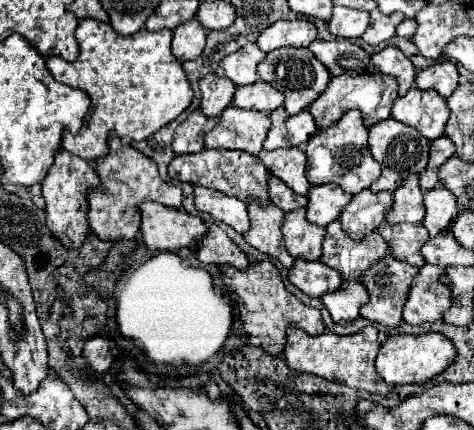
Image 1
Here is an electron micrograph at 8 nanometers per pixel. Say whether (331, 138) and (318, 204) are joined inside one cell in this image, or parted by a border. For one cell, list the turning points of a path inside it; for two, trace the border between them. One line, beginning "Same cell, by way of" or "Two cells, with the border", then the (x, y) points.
Two cells, with the border (310, 186), (323, 184), (337, 184), (337, 186), (340, 186), (345, 192), (348, 192), (349, 194), (353, 195)

